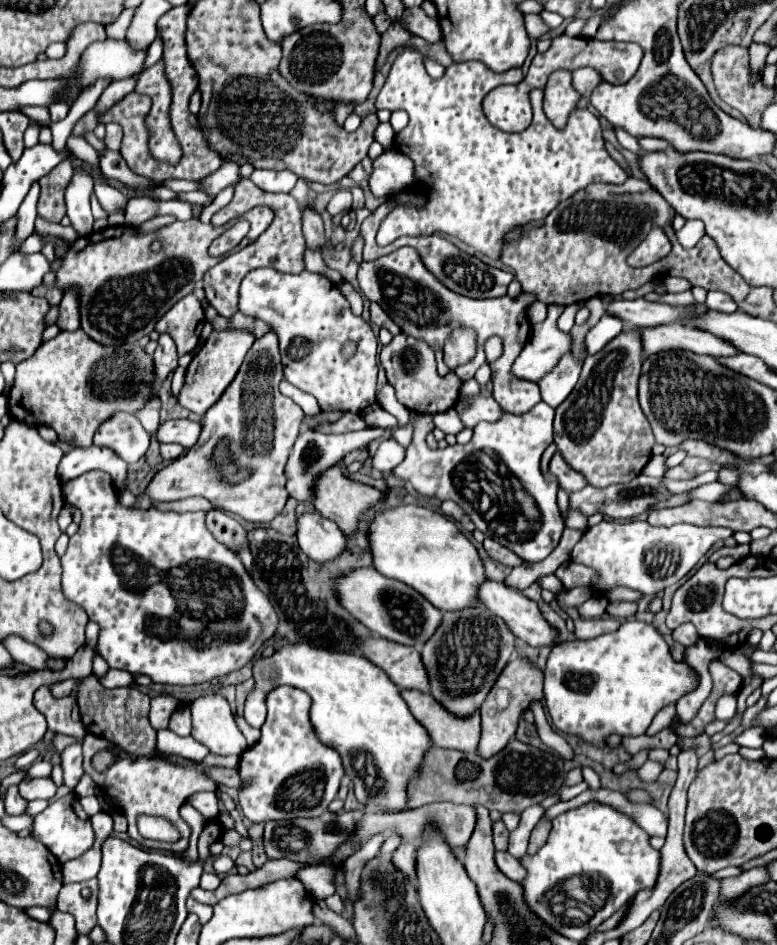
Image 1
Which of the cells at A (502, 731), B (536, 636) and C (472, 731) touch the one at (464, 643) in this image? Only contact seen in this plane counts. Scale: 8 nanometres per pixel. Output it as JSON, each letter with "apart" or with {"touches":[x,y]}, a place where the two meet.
{"A":{"touches":[495,682]},"B":{"touches":[500,618]},"C":{"touches":[450,711]}}

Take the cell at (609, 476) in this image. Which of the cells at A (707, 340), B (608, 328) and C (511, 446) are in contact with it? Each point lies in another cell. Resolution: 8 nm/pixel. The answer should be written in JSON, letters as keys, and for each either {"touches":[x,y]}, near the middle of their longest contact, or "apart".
{"A":{"touches":[640,342]},"B":{"touches":[607,343]},"C":{"touches":[552,425]}}

